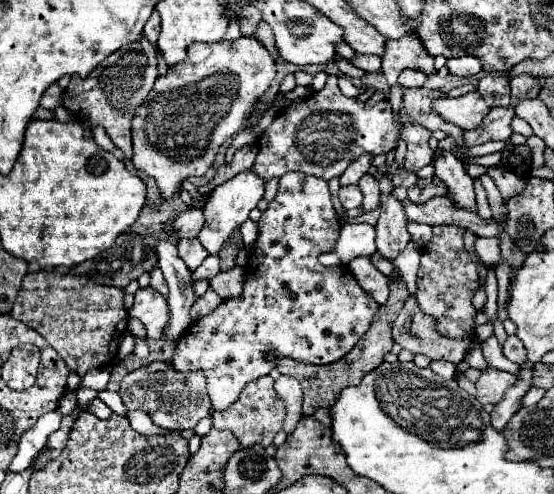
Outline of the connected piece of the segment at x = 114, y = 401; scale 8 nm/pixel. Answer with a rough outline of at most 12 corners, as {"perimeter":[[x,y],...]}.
{"perimeter":[[103,390],[97,397],[114,413],[126,416],[118,392]]}

